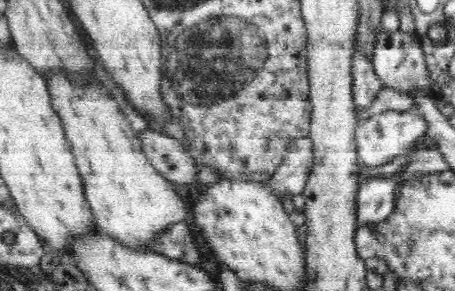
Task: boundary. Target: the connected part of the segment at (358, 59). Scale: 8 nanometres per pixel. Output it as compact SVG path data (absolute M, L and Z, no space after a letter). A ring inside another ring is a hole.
M353 51L353 65L351 65L351 76L353 76L353 101L355 107L364 109L369 107L377 94L384 88L379 76L374 72L374 65L359 51Z

